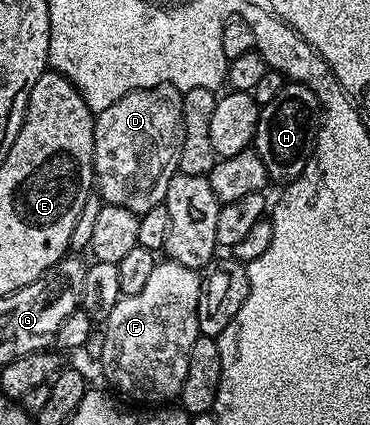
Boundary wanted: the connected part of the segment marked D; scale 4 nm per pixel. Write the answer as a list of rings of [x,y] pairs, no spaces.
[[[173,86],[133,90],[115,100],[111,108],[96,111],[93,176],[102,203],[122,206],[138,216],[164,203],[167,184],[179,173],[177,165],[183,148],[181,96],[182,91]]]

